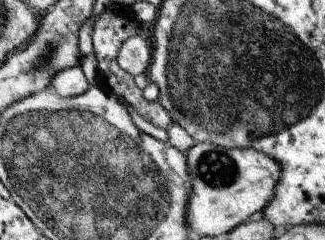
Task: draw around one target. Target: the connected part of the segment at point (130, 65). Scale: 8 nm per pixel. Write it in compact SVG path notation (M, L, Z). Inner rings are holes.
M130 36L119 47L115 62L131 76L146 74L150 63L151 53L145 41L135 36Z

